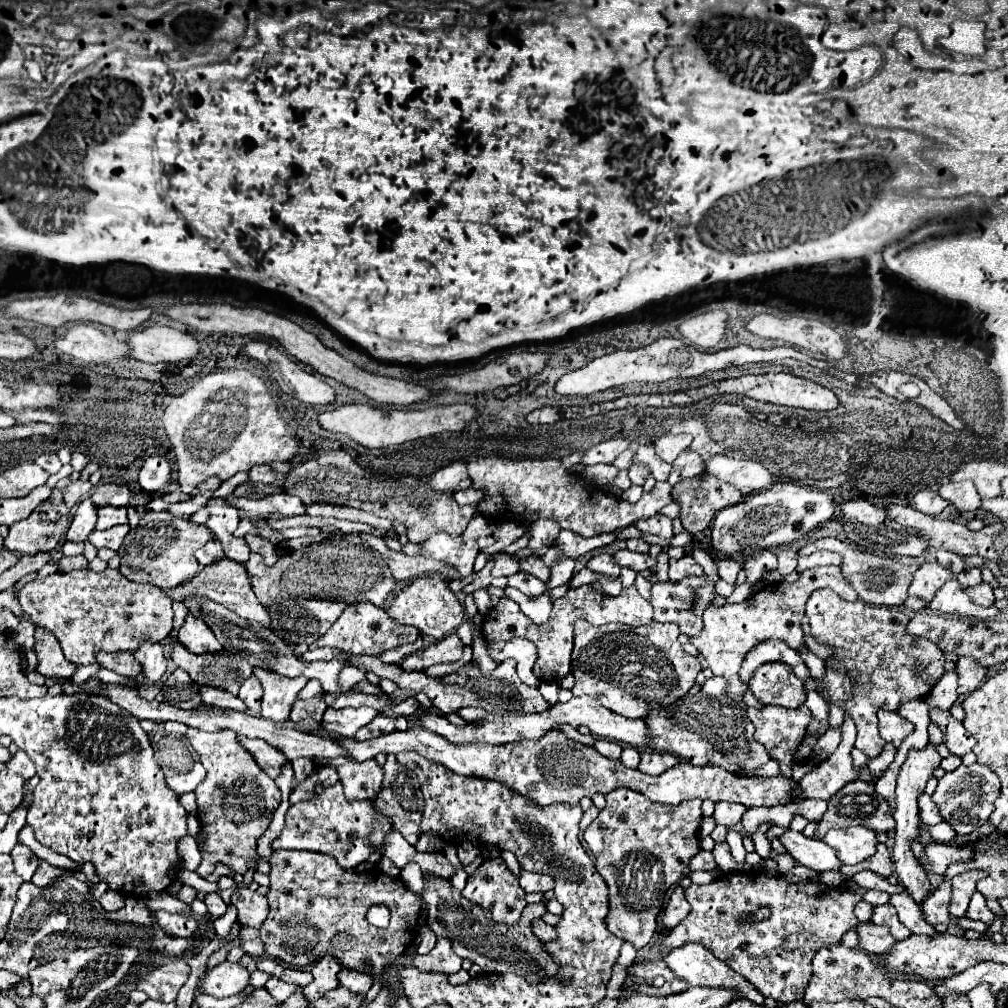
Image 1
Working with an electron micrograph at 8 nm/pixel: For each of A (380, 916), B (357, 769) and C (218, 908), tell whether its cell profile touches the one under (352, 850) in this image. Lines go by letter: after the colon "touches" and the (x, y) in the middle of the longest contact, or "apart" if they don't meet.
A: apart
B: touches (353, 800)
C: apart

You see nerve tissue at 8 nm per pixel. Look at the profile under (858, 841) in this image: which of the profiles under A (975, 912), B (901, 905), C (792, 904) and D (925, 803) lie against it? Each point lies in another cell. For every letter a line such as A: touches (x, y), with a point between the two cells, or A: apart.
A: apart
B: apart
C: apart
D: apart

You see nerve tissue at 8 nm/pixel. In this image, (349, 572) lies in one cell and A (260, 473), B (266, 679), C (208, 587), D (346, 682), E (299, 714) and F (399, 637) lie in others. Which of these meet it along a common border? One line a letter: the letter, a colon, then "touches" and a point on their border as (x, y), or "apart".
A: apart
B: apart
C: touches (252, 589)
D: apart
E: apart
F: touches (366, 601)

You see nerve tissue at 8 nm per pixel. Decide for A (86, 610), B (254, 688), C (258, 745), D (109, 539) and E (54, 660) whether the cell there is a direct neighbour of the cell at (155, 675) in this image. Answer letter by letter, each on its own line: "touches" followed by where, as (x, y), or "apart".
A: touches (144, 642)
B: apart
C: apart
D: apart
E: apart

